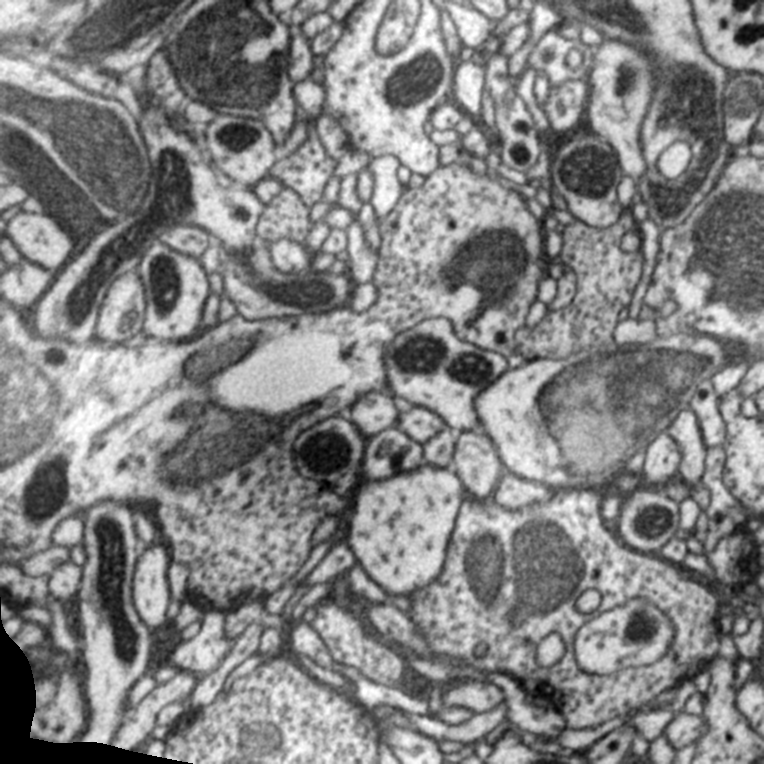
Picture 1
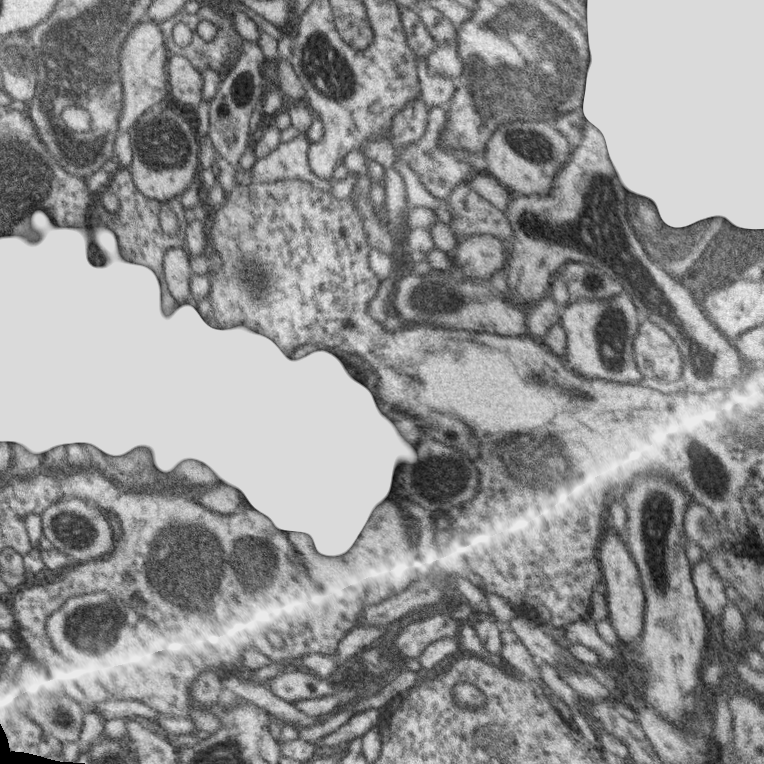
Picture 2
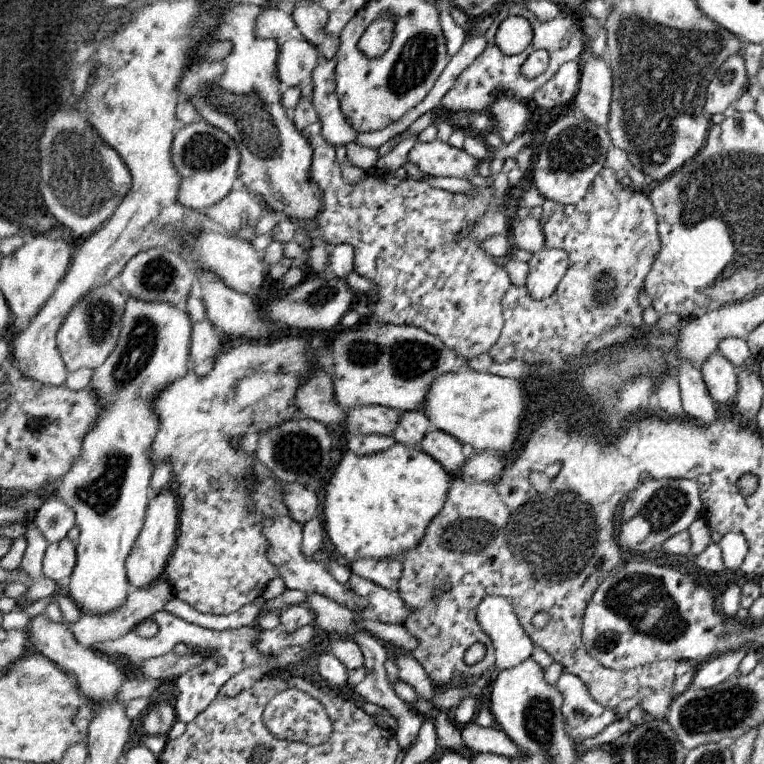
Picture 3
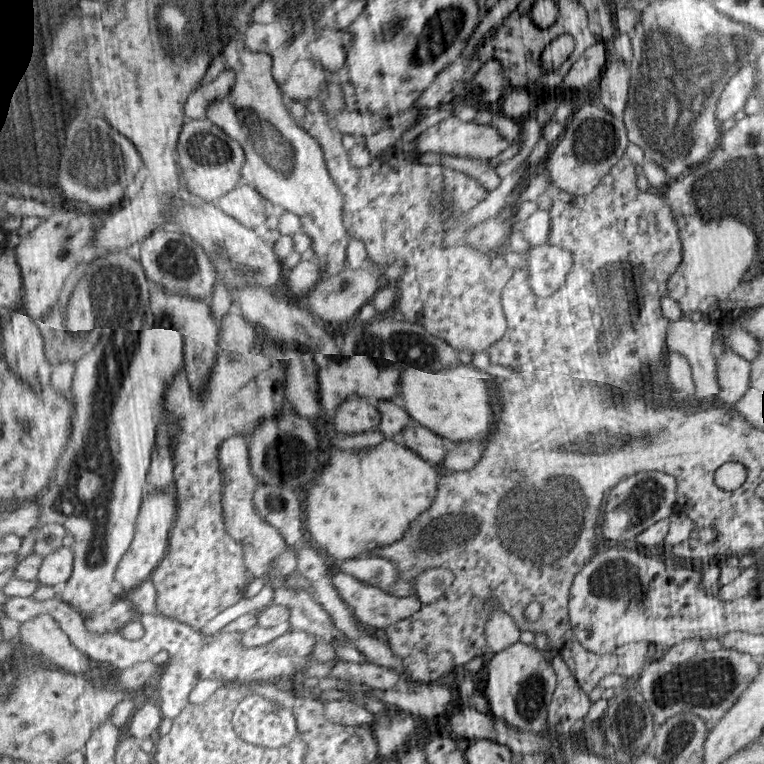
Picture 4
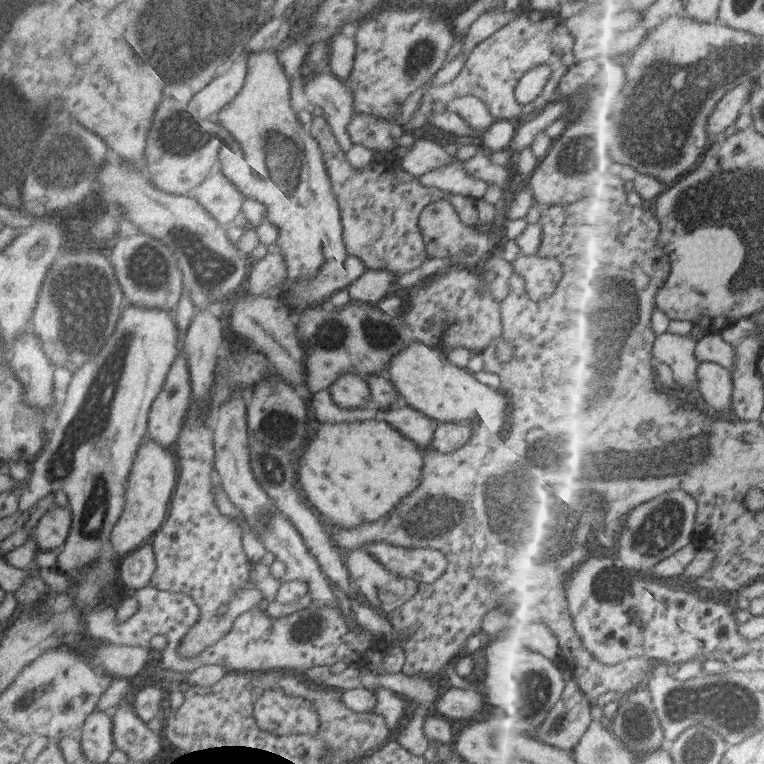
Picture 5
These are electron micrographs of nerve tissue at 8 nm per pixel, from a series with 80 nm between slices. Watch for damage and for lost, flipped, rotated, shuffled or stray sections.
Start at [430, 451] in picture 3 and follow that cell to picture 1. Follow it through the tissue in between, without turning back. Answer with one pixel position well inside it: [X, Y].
[475, 459]

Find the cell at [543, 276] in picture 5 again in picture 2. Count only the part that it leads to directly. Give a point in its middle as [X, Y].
[177, 270]

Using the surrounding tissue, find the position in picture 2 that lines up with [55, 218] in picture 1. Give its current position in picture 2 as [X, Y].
[728, 283]

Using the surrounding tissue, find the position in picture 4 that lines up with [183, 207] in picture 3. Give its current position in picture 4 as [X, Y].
[198, 196]

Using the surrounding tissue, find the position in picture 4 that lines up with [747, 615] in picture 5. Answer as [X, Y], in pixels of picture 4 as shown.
[714, 581]

